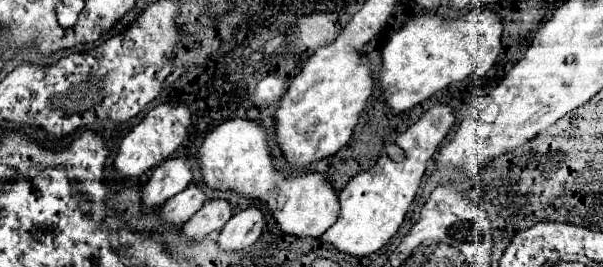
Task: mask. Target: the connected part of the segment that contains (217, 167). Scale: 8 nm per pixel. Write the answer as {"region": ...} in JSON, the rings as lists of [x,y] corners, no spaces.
{"region":[[[231,119],[231,121],[221,123],[211,133],[207,133],[207,137],[199,145],[195,157],[197,157],[197,165],[199,165],[201,173],[203,173],[203,185],[207,185],[209,189],[215,189],[215,191],[233,191],[233,193],[239,193],[239,195],[243,195],[247,199],[263,201],[283,235],[295,235],[299,239],[303,239],[303,237],[317,239],[337,219],[339,201],[337,201],[337,191],[333,189],[333,185],[325,177],[321,177],[319,173],[295,175],[293,171],[289,171],[287,173],[289,177],[285,177],[283,173],[277,173],[273,169],[273,159],[271,159],[271,153],[269,153],[267,135],[265,135],[263,127],[259,123],[255,123],[255,121]]]}

